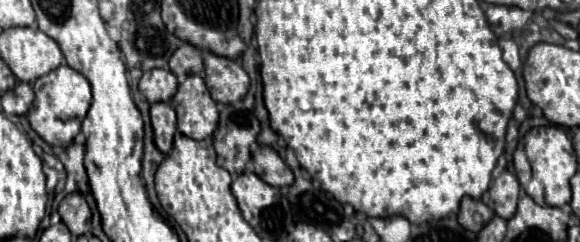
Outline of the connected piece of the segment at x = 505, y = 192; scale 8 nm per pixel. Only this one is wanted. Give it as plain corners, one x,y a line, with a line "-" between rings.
502,171
490,183
488,195
490,195
490,207
494,209
494,213
500,215
502,219
510,219
516,211
516,203
520,195
520,183
516,175
510,171

